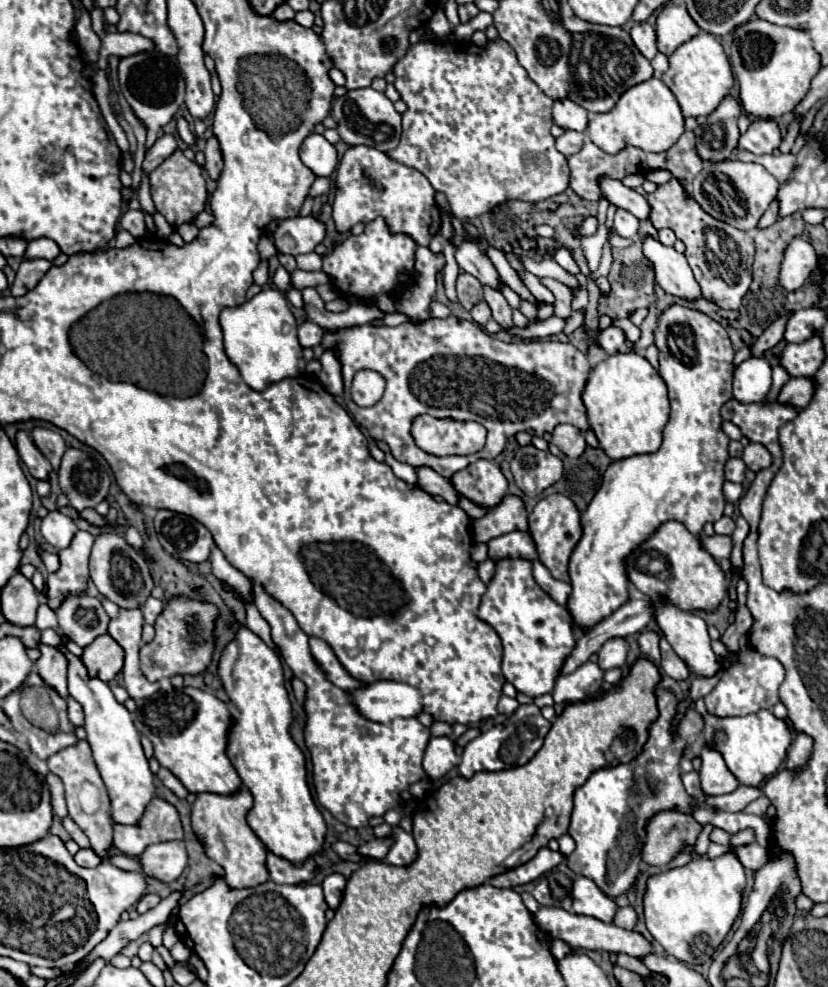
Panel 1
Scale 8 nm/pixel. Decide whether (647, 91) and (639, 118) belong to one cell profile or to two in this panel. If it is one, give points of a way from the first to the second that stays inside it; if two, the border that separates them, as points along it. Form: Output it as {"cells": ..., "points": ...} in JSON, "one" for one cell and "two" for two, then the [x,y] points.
{"cells":"one","points":[[643,105]]}

